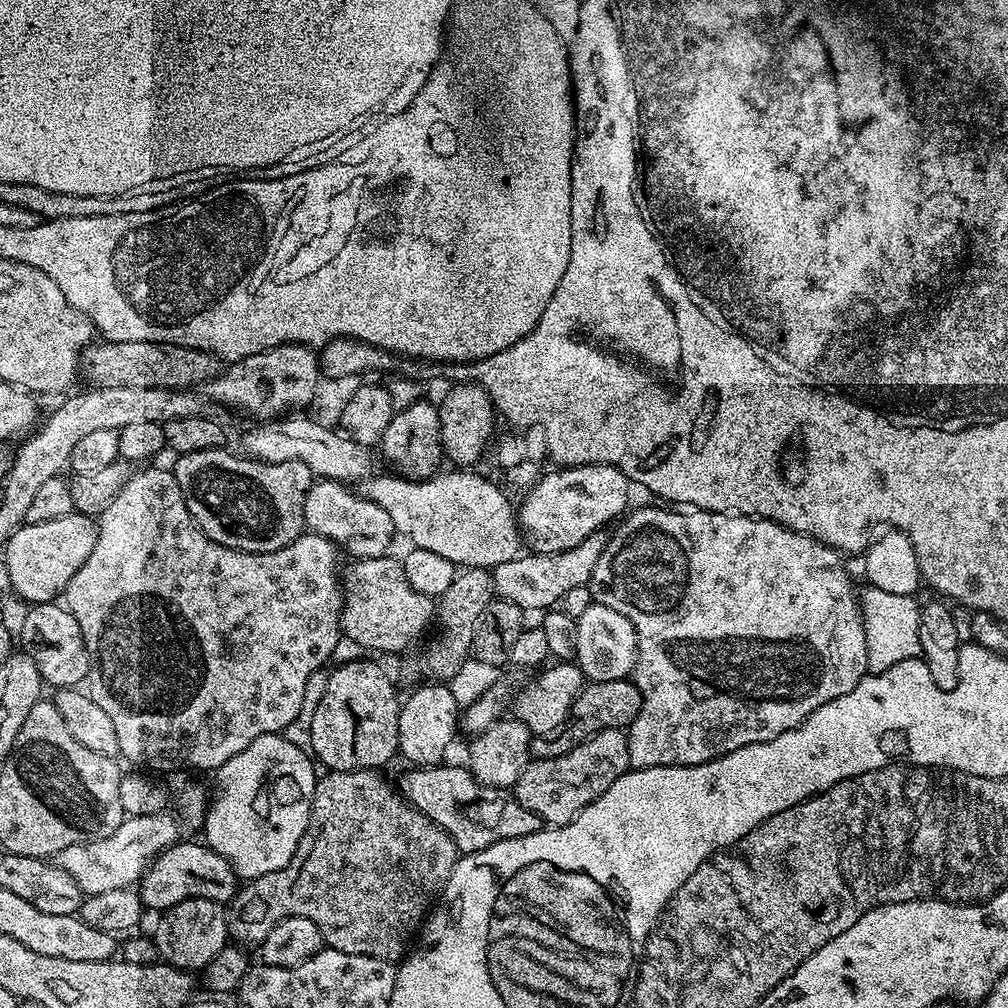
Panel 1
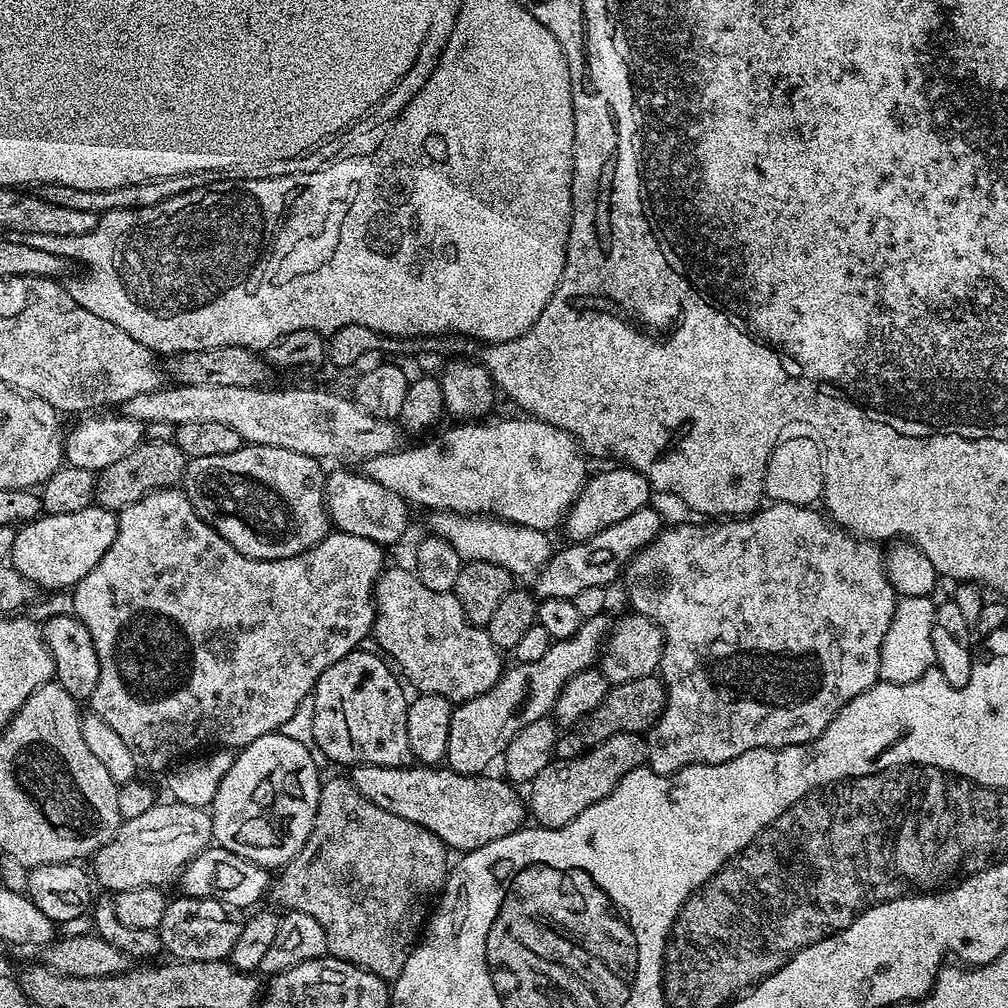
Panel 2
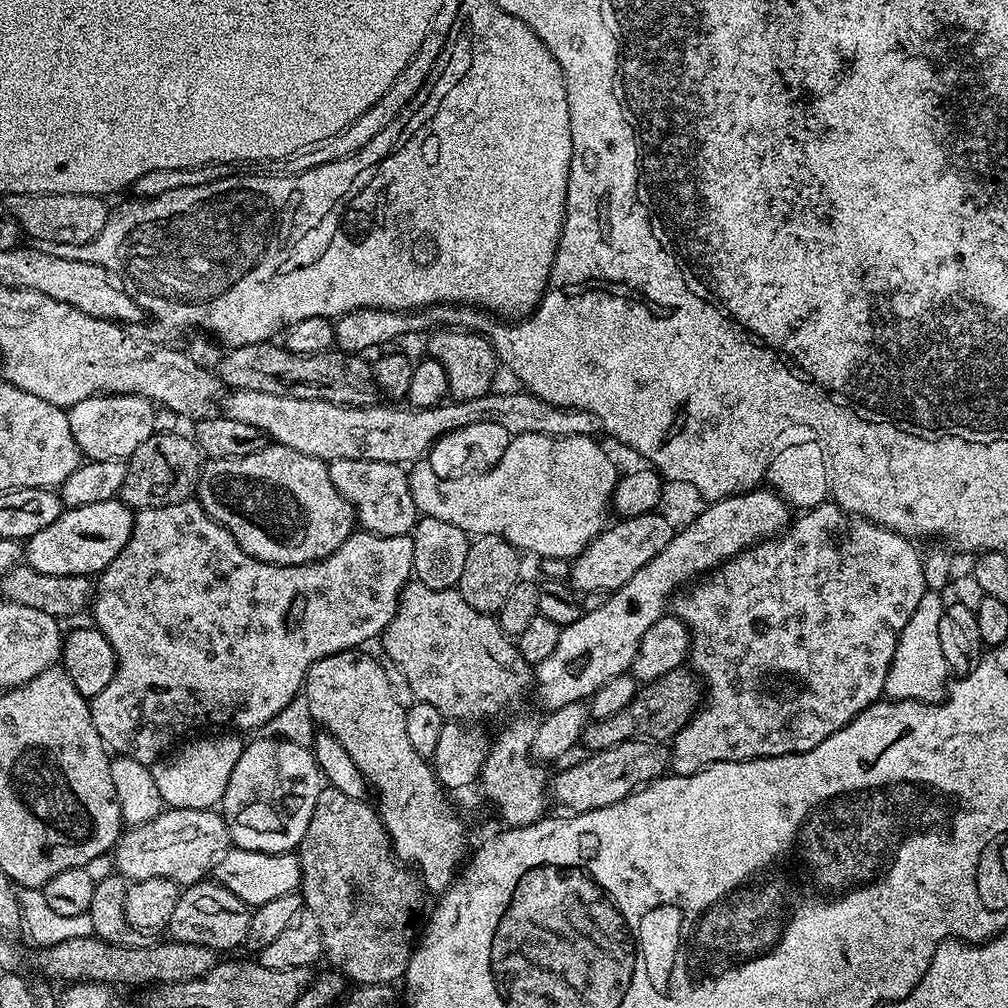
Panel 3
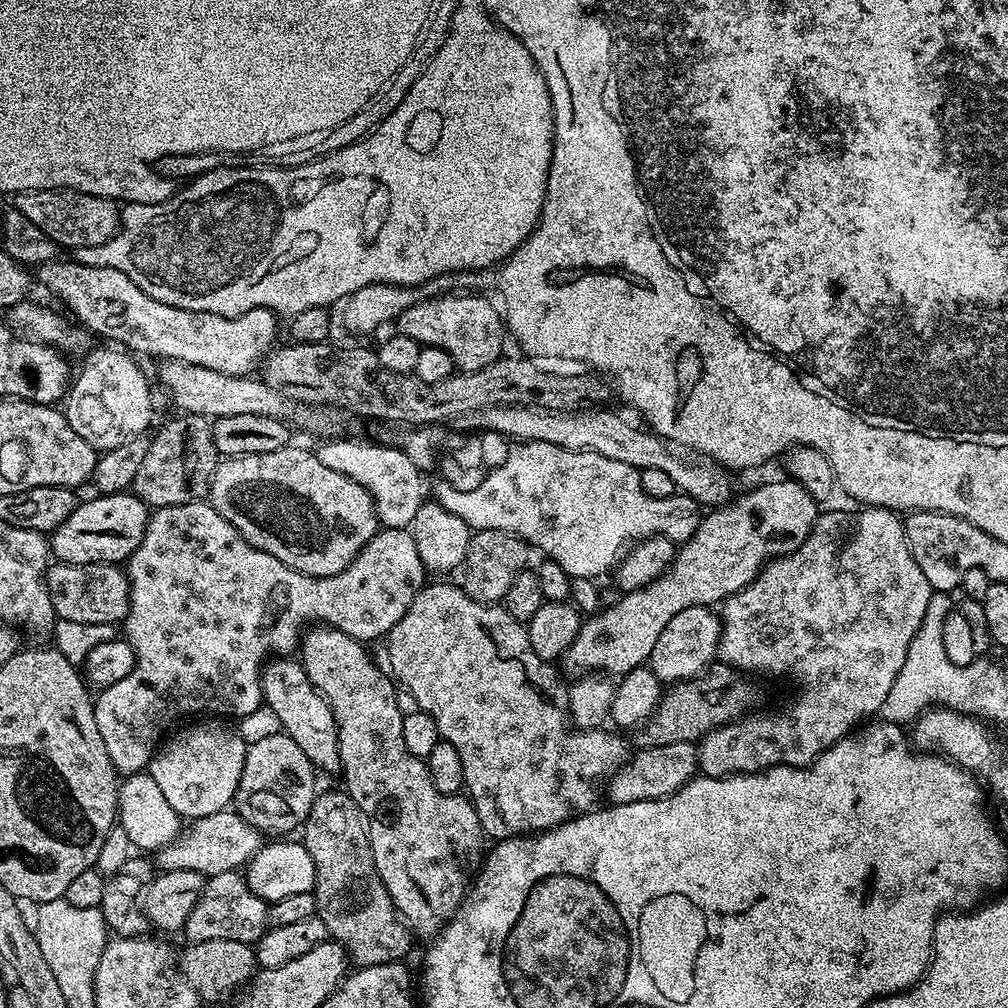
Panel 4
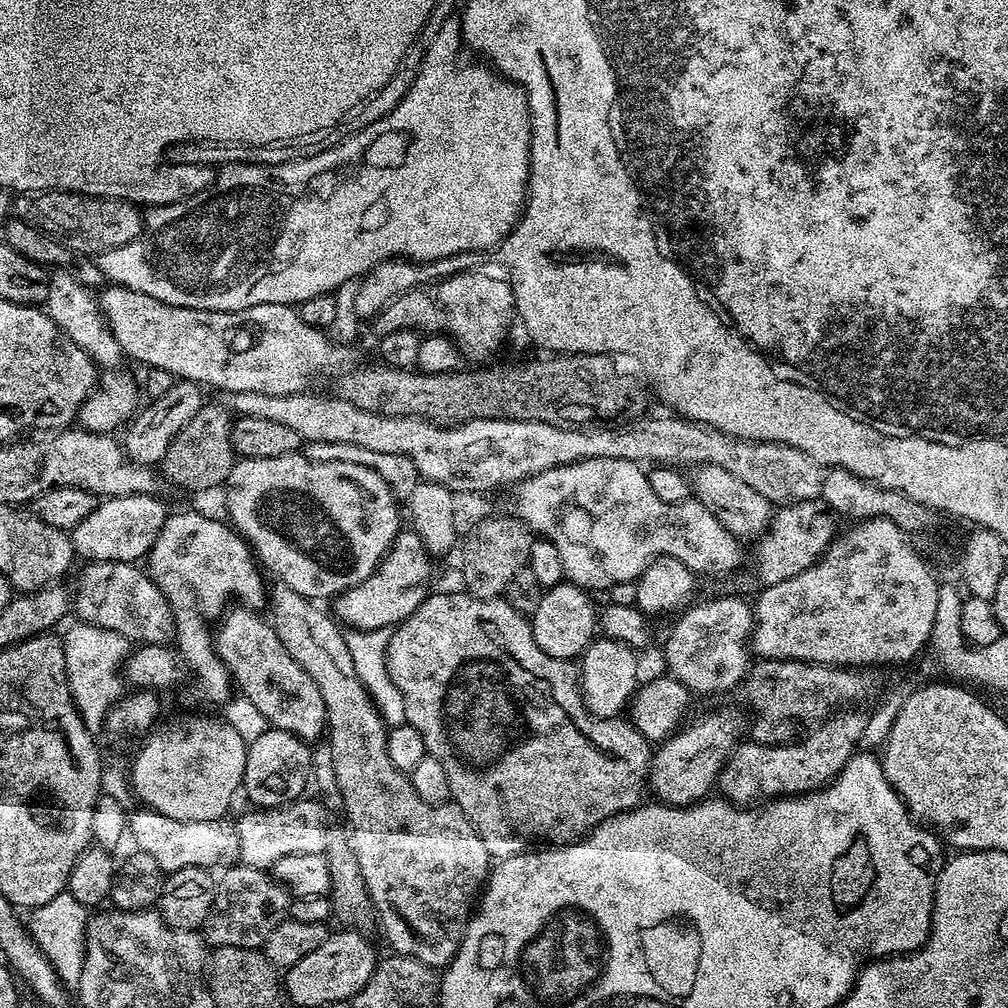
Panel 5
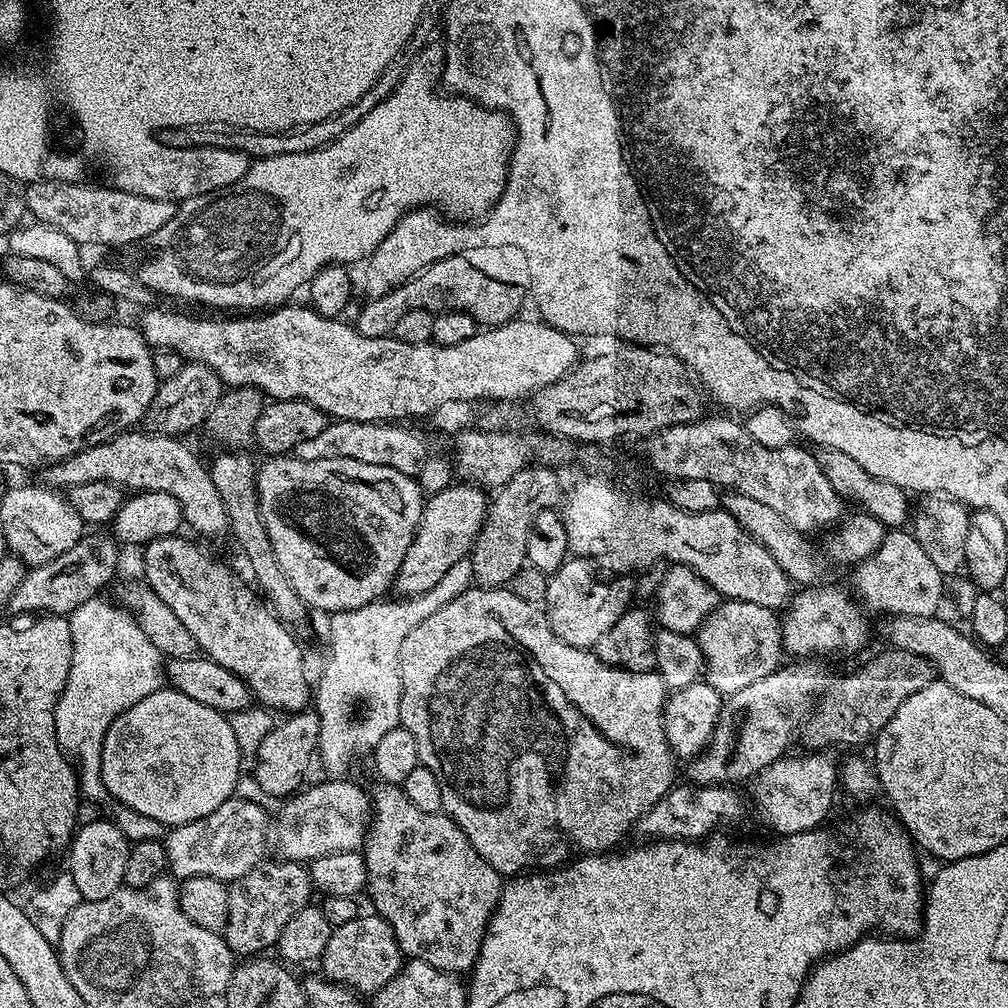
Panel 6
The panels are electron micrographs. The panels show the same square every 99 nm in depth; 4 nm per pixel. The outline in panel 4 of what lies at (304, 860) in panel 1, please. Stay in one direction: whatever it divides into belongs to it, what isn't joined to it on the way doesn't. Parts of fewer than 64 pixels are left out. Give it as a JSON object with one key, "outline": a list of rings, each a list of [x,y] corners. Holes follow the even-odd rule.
{"outline":[[[321,791],[312,801],[312,809],[302,825],[302,843],[314,858],[314,912],[326,922],[329,937],[348,951],[348,959],[356,968],[395,964],[405,959],[404,955],[412,948],[413,933],[404,923],[401,915],[392,904],[390,894],[374,866],[374,858],[368,841],[368,820],[364,812],[353,802],[347,791]]]}

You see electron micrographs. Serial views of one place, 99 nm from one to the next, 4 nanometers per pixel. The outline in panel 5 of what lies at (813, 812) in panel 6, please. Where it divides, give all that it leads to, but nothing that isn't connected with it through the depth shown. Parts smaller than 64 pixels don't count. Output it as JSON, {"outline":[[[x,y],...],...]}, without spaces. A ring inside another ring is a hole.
{"outline":[[[840,710],[823,721],[801,744],[789,748],[767,748],[764,744],[736,745],[724,769],[720,771],[718,788],[723,799],[732,804],[752,806],[757,802],[781,796],[802,796],[831,782],[842,766],[861,747],[868,716],[860,710]]]}

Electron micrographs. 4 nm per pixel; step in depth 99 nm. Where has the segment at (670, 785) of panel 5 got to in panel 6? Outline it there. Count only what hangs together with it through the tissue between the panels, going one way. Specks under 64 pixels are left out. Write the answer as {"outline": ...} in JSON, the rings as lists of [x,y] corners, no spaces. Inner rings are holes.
{"outline":[[[800,658],[796,664],[785,663],[775,672],[758,678],[750,686],[731,693],[723,701],[720,722],[708,747],[691,757],[687,783],[692,786],[736,786],[739,780],[751,781],[789,751],[796,731],[801,731],[818,695],[829,691],[828,672],[816,658]]]}

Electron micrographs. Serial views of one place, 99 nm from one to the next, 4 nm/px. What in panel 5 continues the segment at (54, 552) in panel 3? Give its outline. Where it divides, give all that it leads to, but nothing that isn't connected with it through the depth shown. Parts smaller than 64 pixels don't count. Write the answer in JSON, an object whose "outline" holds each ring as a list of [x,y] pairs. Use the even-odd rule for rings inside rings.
{"outline":[[[155,495],[147,496],[110,496],[101,499],[93,512],[76,528],[71,529],[72,546],[77,557],[85,556],[85,561],[126,560],[140,562],[154,546],[158,530],[162,530],[164,519],[169,516],[169,509],[164,509]]]}

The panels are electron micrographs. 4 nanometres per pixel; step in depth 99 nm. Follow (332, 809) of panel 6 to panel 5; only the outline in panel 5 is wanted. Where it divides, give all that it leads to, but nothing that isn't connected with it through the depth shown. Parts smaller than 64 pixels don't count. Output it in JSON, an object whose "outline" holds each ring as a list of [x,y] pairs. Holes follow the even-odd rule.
{"outline":[[[301,798],[278,808],[248,810],[240,821],[235,821],[239,837],[239,863],[251,868],[271,869],[278,858],[286,854],[314,854],[324,852],[328,844],[328,812],[316,800]]]}

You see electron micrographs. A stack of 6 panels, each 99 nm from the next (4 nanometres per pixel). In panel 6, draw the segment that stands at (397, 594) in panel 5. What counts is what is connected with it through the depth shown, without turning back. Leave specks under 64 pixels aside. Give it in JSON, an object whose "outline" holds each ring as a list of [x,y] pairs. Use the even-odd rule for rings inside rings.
{"outline":[[[453,482],[442,491],[431,493],[426,500],[424,515],[420,517],[420,525],[416,527],[396,575],[395,591],[400,591],[397,593],[404,598],[424,594],[446,575],[446,570],[450,570],[454,562],[465,559],[484,525],[489,503],[485,489],[467,482]]]}

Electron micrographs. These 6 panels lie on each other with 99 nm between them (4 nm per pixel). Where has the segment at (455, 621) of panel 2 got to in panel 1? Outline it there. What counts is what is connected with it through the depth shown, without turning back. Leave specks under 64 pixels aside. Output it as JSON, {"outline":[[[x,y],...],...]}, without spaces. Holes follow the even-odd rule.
{"outline":[[[389,554],[386,556],[379,556],[378,558],[370,558],[369,560],[356,560],[353,563],[353,568],[343,573],[342,576],[342,591],[344,594],[344,609],[340,611],[340,631],[345,641],[353,640],[360,648],[369,648],[372,652],[404,652],[428,627],[433,627],[436,609],[438,607],[437,601],[431,596],[422,594],[418,590],[414,590],[414,586],[410,586],[410,582],[404,573],[404,565],[399,559],[395,560],[395,555]]]}

